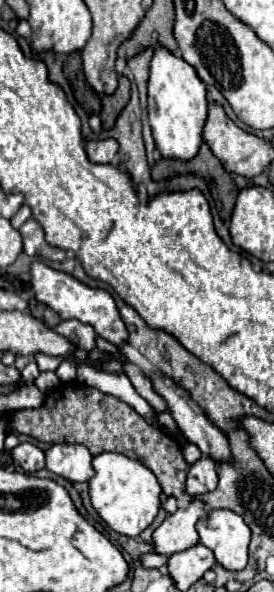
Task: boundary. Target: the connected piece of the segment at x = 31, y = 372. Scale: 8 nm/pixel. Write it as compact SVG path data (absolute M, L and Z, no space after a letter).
M28 363L22 371L20 371L20 381L24 383L24 385L32 385L34 383L34 379L40 375L40 371L38 369L37 363Z

